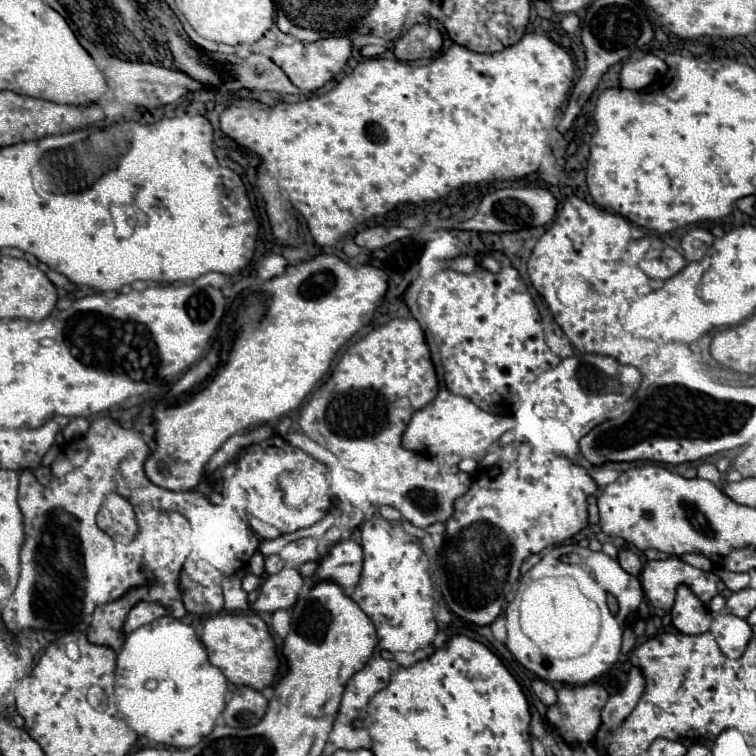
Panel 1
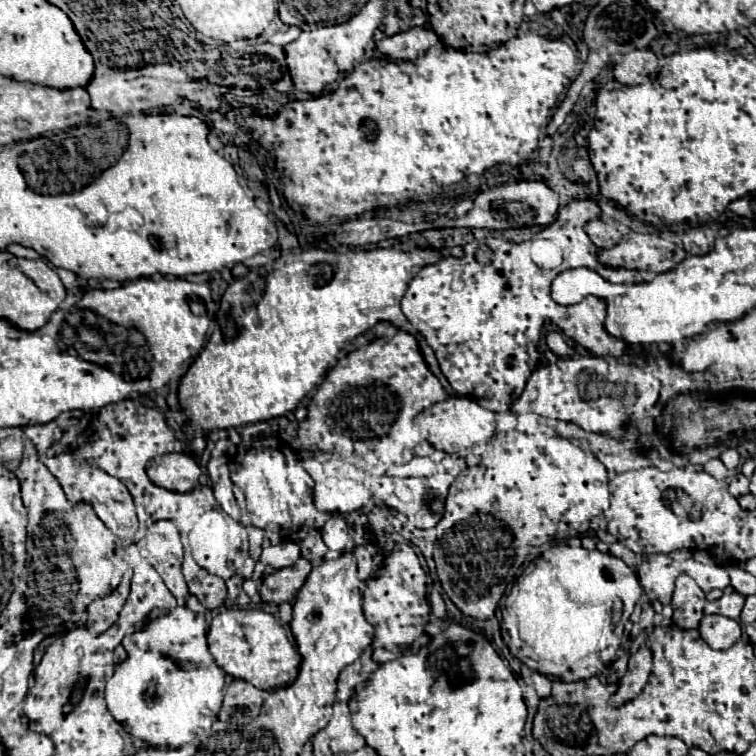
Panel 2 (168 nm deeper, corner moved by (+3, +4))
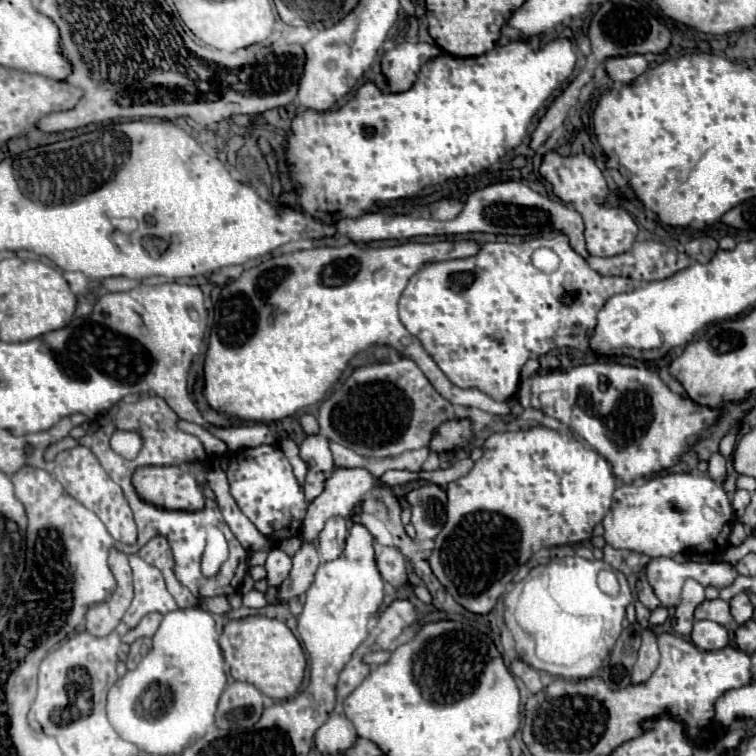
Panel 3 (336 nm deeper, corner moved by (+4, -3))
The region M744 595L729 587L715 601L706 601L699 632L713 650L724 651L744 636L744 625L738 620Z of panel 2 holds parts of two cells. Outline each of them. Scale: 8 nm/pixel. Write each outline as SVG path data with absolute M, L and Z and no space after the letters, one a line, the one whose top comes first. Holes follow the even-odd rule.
M729 587L715 601L706 601L704 614L719 614L738 619L744 605L744 595L739 595Z
M704 614L699 632L713 650L724 651L744 636L744 625L738 619L719 614Z

